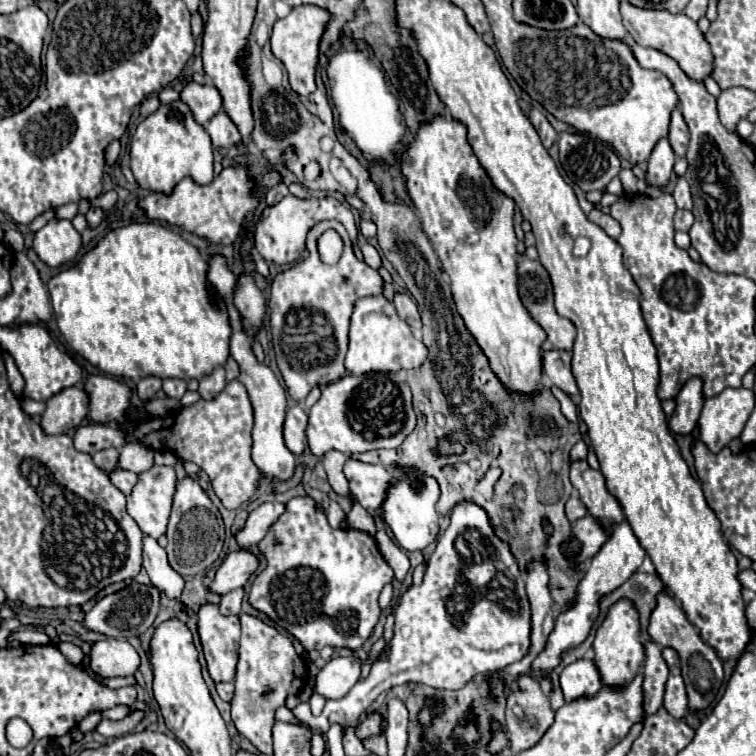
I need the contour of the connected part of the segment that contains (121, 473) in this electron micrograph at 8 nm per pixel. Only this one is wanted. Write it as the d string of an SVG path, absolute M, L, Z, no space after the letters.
M115 470L109 474L111 476L111 482L123 492L123 494L129 494L137 482L137 474L135 472L129 472L129 470Z

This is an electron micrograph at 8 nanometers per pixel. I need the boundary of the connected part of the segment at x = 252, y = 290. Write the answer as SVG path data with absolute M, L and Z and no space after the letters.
M247 274L239 276L239 292L235 292L235 304L239 304L239 312L255 324L255 332L261 328L261 320L265 314L265 298L261 290L255 286L253 278Z

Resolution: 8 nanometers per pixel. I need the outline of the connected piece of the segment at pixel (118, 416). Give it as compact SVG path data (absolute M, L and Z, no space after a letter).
M89 376L83 386L89 396L89 418L99 424L119 422L131 406L131 388L111 376Z

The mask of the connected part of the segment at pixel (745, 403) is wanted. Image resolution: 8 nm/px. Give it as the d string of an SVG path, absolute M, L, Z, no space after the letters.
M725 388L719 396L707 398L697 422L697 440L713 454L737 438L755 406L755 394L747 388Z

